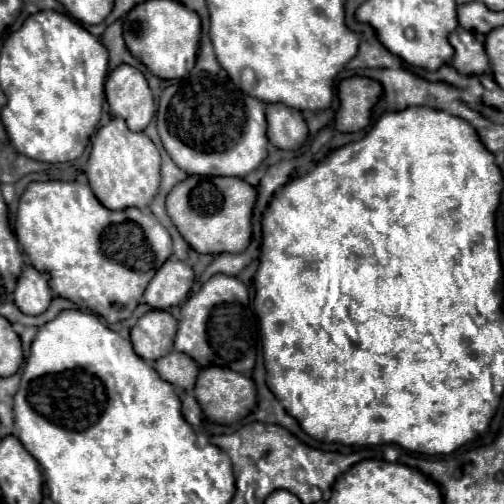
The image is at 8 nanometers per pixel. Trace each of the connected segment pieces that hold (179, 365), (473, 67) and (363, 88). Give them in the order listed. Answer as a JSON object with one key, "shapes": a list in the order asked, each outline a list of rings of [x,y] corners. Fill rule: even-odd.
{"shapes":[[[[169,352],[167,356],[155,360],[153,366],[165,382],[173,386],[181,386],[187,392],[193,390],[199,372],[199,366],[193,358],[185,356],[183,352]]],[[[457,28],[449,36],[449,44],[453,46],[453,68],[457,68],[463,76],[475,76],[483,74],[489,68],[489,58],[483,50],[483,44],[475,38],[473,32],[465,32],[463,28]]],[[[363,76],[345,78],[337,86],[337,96],[339,110],[335,114],[335,130],[359,132],[369,124],[371,108],[381,96],[381,84]]]]}

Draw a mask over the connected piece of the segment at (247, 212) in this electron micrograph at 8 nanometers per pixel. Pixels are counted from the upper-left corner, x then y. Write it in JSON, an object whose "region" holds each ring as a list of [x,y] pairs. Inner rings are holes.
{"region":[[[189,176],[167,196],[167,214],[185,238],[201,254],[243,252],[251,240],[251,212],[257,190],[241,178]]]}

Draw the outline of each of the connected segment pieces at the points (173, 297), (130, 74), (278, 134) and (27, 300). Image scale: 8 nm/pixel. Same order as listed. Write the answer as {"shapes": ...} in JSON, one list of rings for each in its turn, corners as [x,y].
{"shapes":[[[[169,258],[149,282],[143,300],[157,310],[167,310],[185,302],[193,286],[193,268],[181,260]]],[[[121,64],[109,74],[105,82],[105,94],[111,114],[121,116],[133,132],[145,130],[155,116],[155,100],[147,80],[129,64]]],[[[267,104],[267,138],[273,146],[283,150],[299,148],[307,138],[307,124],[299,110],[285,104]]],[[[25,266],[19,280],[17,288],[13,292],[15,304],[21,312],[25,314],[41,314],[47,310],[51,302],[51,290],[47,286],[49,276],[43,272],[37,272],[33,266]]]]}

